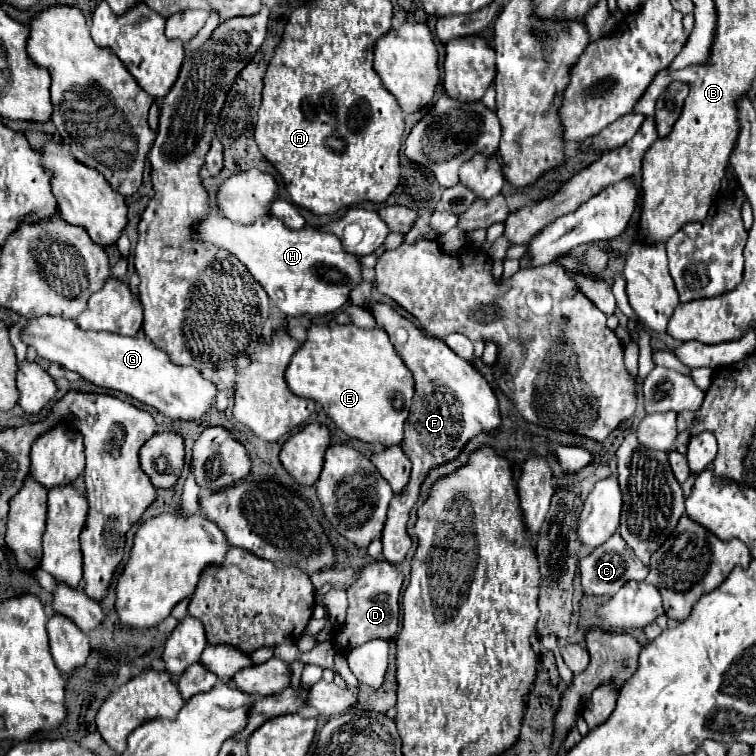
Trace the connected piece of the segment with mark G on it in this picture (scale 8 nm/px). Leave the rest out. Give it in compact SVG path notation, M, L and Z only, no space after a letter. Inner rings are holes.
M40 316L28 320L28 324L20 330L20 340L26 346L32 346L38 358L78 372L84 380L96 386L124 392L142 404L158 408L168 418L198 420L210 410L218 392L216 386L200 374L200 370L172 364L168 354L156 348L148 338L126 338L112 332L84 332L78 330L74 320Z

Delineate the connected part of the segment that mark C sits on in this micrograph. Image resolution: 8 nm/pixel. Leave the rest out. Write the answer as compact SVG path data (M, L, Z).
M616 532L612 538L608 538L602 546L598 546L592 554L580 560L580 574L582 574L582 588L590 590L596 596L614 596L626 582L630 580L644 580L648 574L648 566L644 566L636 554L626 546L622 536Z

